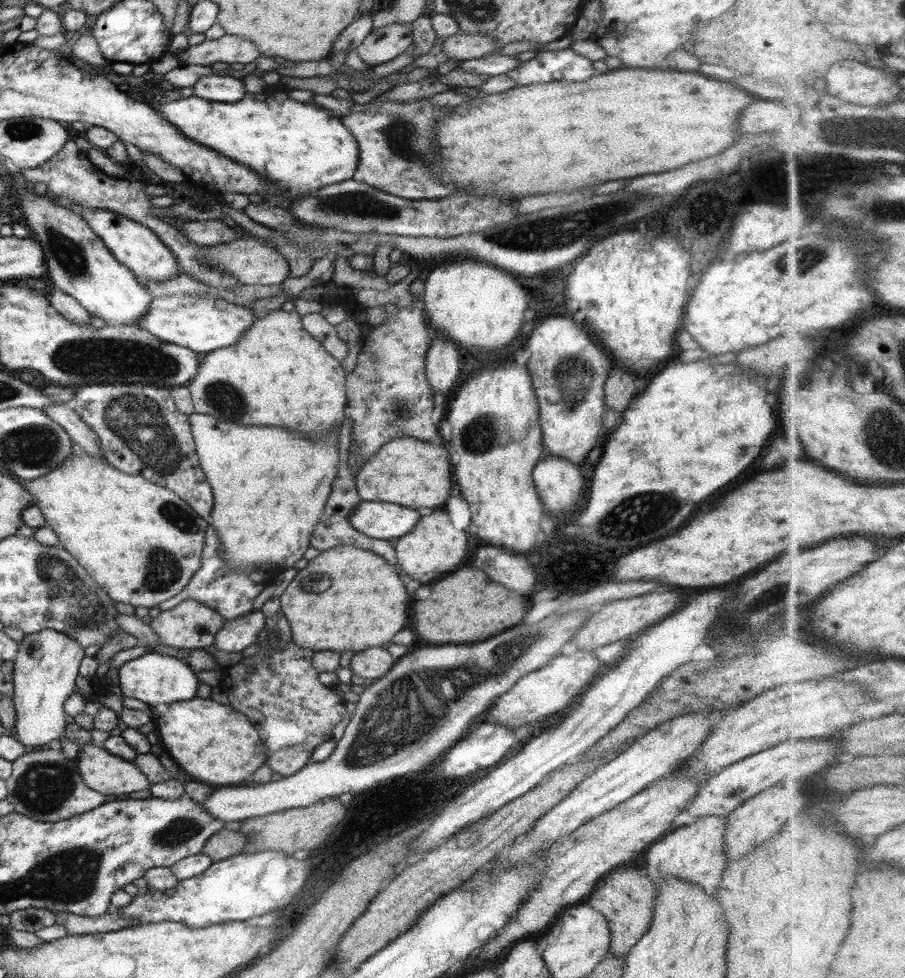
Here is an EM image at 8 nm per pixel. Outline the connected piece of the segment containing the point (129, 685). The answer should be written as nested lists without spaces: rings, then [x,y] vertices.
[[[146,652],[142,656],[121,664],[118,668],[119,687],[124,697],[137,698],[154,708],[157,704],[172,704],[192,700],[200,686],[196,672],[184,660],[156,652]]]

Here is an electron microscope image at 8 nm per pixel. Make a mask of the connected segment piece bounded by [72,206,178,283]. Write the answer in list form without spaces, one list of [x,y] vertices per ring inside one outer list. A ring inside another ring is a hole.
[[[77,206],[72,210],[88,223],[106,248],[134,273],[140,283],[164,282],[178,272],[174,253],[147,226],[110,209]]]

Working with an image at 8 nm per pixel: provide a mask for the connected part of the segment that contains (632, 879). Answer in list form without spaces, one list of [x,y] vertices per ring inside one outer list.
[[[646,867],[612,870],[596,881],[587,902],[608,921],[611,932],[610,955],[625,957],[633,944],[648,930],[648,924],[652,922],[652,900],[656,898],[656,890],[657,886],[652,884]]]

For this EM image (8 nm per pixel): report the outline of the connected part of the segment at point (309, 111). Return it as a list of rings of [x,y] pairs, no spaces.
[[[284,92],[280,94],[247,93],[243,100],[230,104],[212,102],[194,95],[181,98],[174,94],[171,100],[162,104],[162,110],[159,113],[164,120],[174,124],[186,139],[203,144],[230,160],[256,170],[260,176],[268,178],[278,188],[282,188],[284,197],[288,195],[298,197],[299,194],[352,179],[357,169],[359,150],[356,139],[348,128],[344,127],[341,118],[330,115],[323,108],[312,101],[306,103],[290,100]]]

